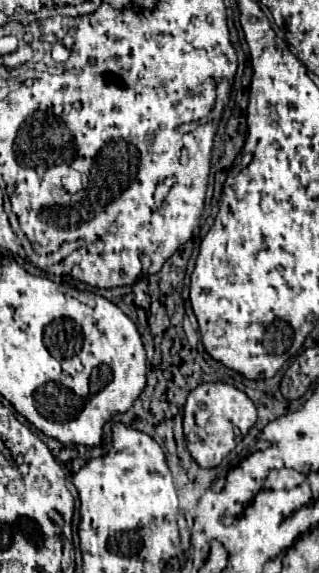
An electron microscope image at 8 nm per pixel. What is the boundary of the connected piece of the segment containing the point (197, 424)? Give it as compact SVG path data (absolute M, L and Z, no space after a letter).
M202 383L184 405L184 437L194 461L204 467L218 467L222 459L238 445L256 423L256 407L248 395L228 383Z

